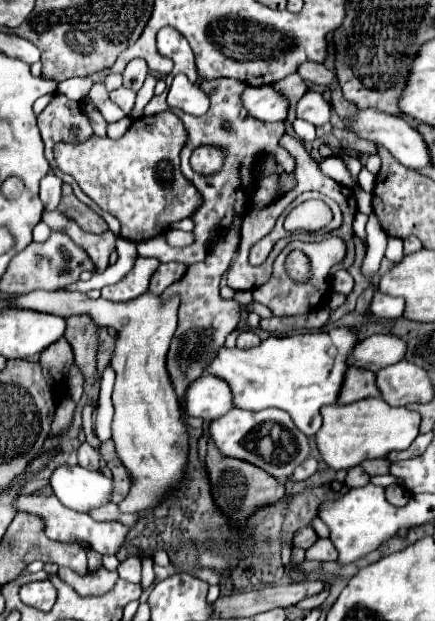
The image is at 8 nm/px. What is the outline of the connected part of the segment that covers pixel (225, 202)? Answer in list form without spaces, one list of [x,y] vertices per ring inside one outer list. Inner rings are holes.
[[[160,29],[158,31],[158,51],[166,57],[170,57],[174,61],[174,69],[170,75],[166,75],[166,83],[168,87],[172,85],[172,79],[178,75],[178,73],[184,73],[192,83],[198,83],[200,89],[208,95],[210,99],[210,109],[196,117],[196,115],[190,115],[190,113],[184,113],[182,109],[176,109],[176,107],[170,107],[166,103],[166,95],[168,91],[164,91],[162,95],[158,97],[152,97],[148,101],[148,105],[144,107],[144,115],[156,115],[160,111],[174,111],[178,113],[178,117],[182,117],[182,123],[186,125],[186,131],[188,131],[188,141],[184,145],[184,149],[180,151],[180,159],[182,159],[182,173],[184,177],[198,189],[200,197],[202,197],[202,205],[190,215],[190,219],[194,221],[194,229],[192,229],[192,235],[194,235],[194,241],[192,245],[186,245],[186,247],[172,247],[168,245],[166,241],[166,235],[158,235],[158,237],[152,237],[152,239],[146,239],[146,241],[140,241],[138,243],[138,255],[142,257],[154,257],[158,259],[160,263],[168,263],[168,261],[174,261],[174,263],[180,263],[184,267],[192,265],[192,263],[198,263],[198,261],[204,261],[206,255],[208,255],[208,241],[212,237],[212,233],[220,235],[222,231],[226,231],[230,227],[230,223],[234,221],[232,217],[236,213],[246,213],[246,207],[248,207],[248,199],[250,199],[250,193],[254,191],[254,181],[256,181],[256,165],[260,163],[260,159],[266,159],[266,157],[272,157],[282,169],[284,173],[292,173],[294,171],[294,157],[278,145],[280,137],[284,135],[286,127],[282,121],[278,123],[266,123],[266,121],[258,121],[254,119],[242,105],[242,93],[244,89],[248,87],[244,81],[240,79],[232,79],[232,77],[218,77],[218,79],[200,79],[198,75],[198,69],[196,69],[196,59],[194,59],[194,53],[188,45],[188,41],[176,31],[176,29]],[[200,145],[216,145],[216,147],[224,147],[226,149],[226,163],[222,167],[220,173],[212,175],[210,179],[204,179],[200,175],[196,175],[188,165],[188,159],[192,155],[192,151]]]

